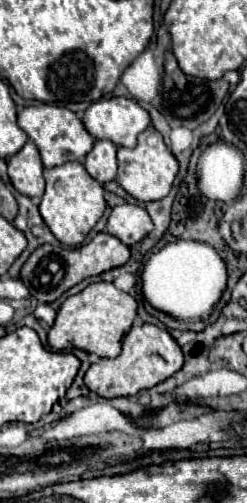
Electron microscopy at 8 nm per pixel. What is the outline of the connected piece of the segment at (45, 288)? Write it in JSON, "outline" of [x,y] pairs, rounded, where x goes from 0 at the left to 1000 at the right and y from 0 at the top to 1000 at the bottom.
{"outline":[[[413,459],[397,463],[364,483],[316,491],[316,495],[267,495],[267,491],[219,491],[219,487],[162,487],[97,523],[81,539],[89,563],[113,571],[121,586],[146,590],[162,602],[211,602],[227,598],[251,583],[291,575],[308,563],[405,547],[421,539],[445,539],[462,531],[502,527],[526,515],[526,495],[470,475],[462,467]]]}

